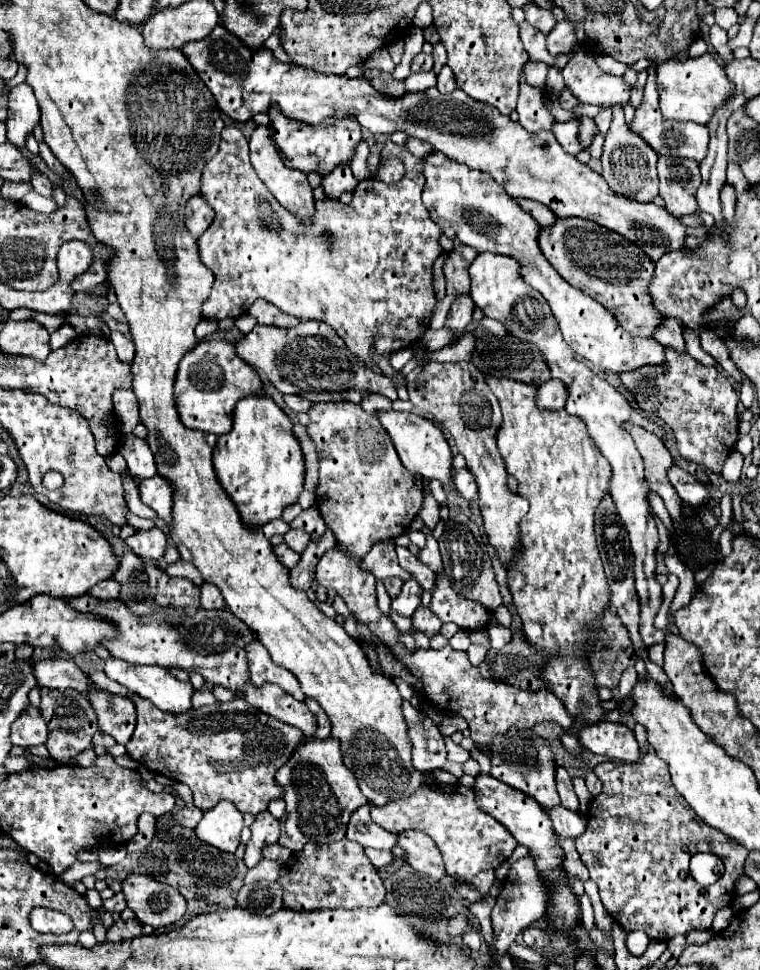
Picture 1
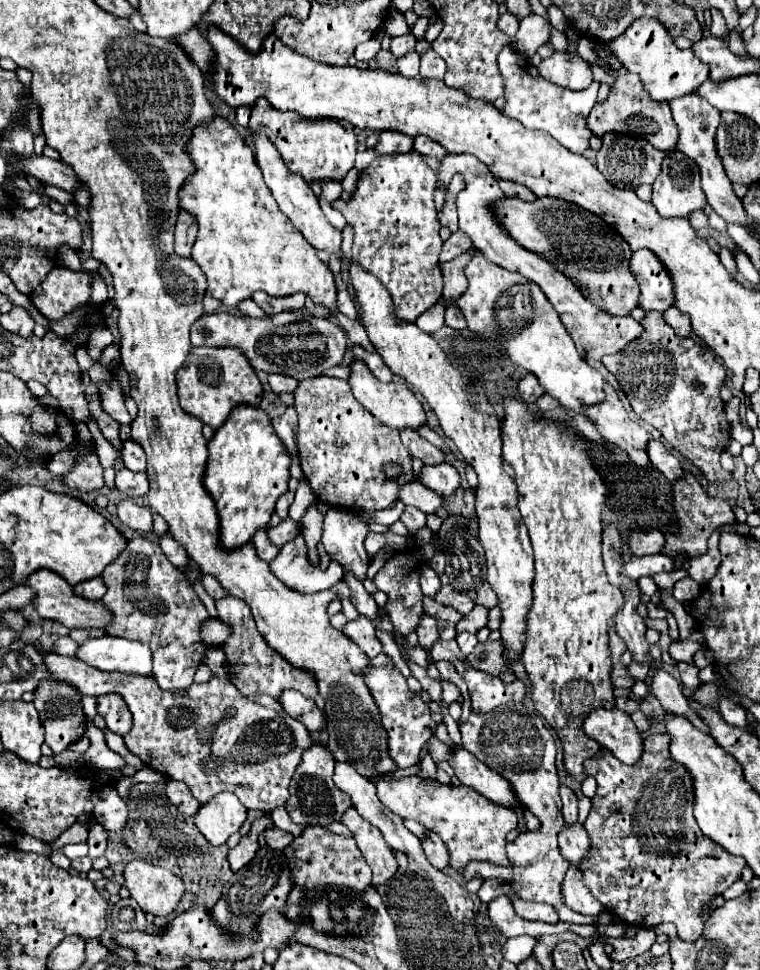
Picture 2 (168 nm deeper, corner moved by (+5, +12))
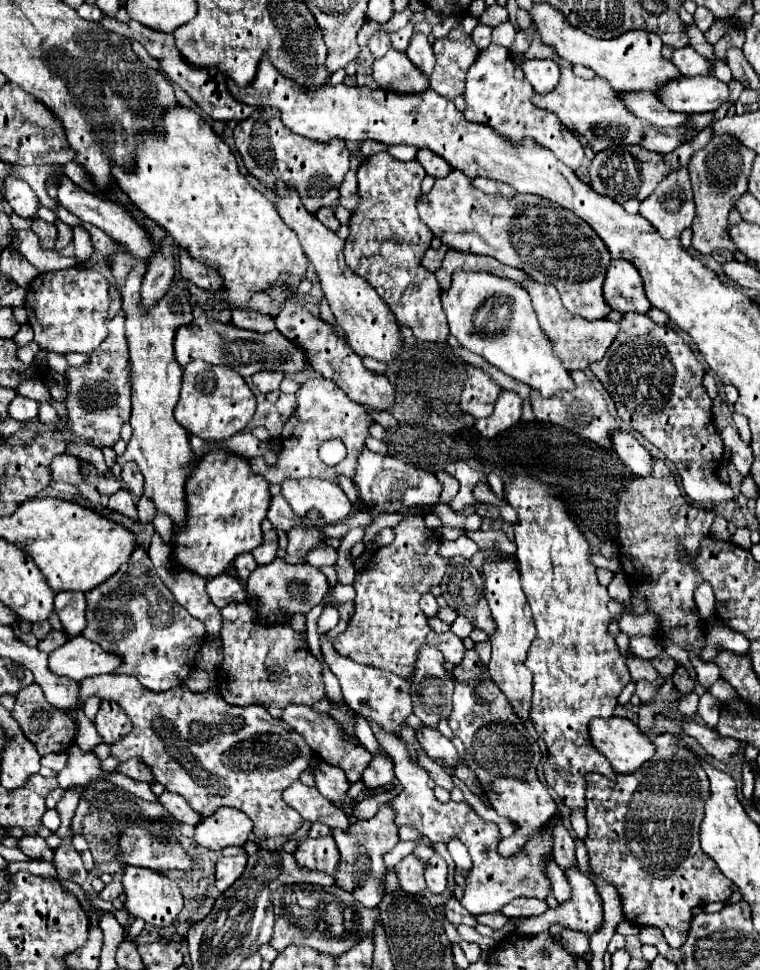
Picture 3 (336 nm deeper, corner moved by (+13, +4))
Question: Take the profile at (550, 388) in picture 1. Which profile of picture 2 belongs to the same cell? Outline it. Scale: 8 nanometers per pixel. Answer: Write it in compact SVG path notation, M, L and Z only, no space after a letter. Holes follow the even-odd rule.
M526 375L524 379L520 379L518 383L518 393L520 393L520 399L526 403L532 403L536 401L540 395L544 395L544 389L540 387L540 383L536 383L536 377L534 375Z

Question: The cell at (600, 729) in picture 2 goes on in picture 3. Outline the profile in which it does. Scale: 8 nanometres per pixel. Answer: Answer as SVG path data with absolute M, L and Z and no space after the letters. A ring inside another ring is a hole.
M616 715L612 719L594 719L590 739L616 773L636 771L654 755L654 743L632 721Z

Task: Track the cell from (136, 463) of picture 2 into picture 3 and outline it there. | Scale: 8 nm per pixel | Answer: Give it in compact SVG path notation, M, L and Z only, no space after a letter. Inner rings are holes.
M128 461L128 463L124 463L122 465L122 481L124 481L124 485L128 487L128 491L132 491L134 495L142 495L142 485L144 485L144 477L140 475L140 469L132 463L132 461Z

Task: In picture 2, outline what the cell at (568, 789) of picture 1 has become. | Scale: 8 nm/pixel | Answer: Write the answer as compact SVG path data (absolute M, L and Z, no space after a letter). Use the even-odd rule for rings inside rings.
M560 787L560 795L562 795L562 805L564 805L564 819L566 823L574 825L578 821L578 799L576 795L568 789L568 787Z

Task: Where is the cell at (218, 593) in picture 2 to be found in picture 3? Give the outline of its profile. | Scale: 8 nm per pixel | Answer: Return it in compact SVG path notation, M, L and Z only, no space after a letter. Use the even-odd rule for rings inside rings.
M224 573L220 577L212 577L206 581L206 593L208 593L210 601L220 609L226 607L228 603L246 601L246 593L244 593L242 585Z

